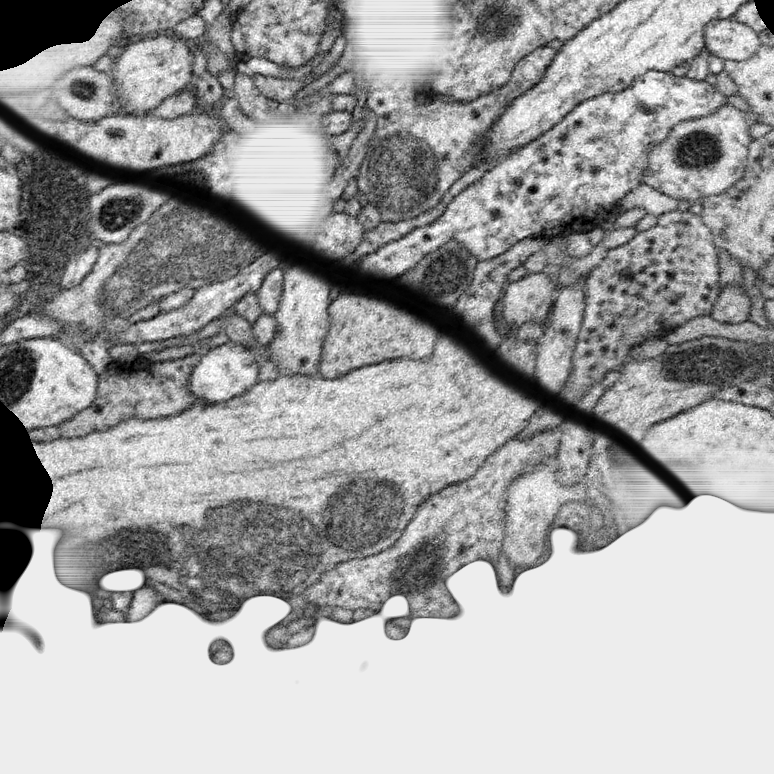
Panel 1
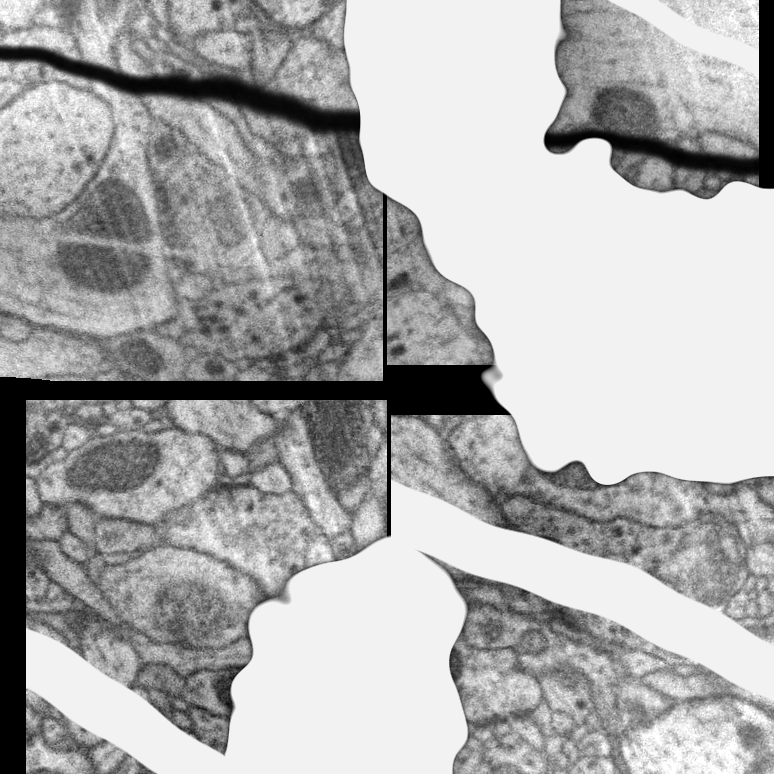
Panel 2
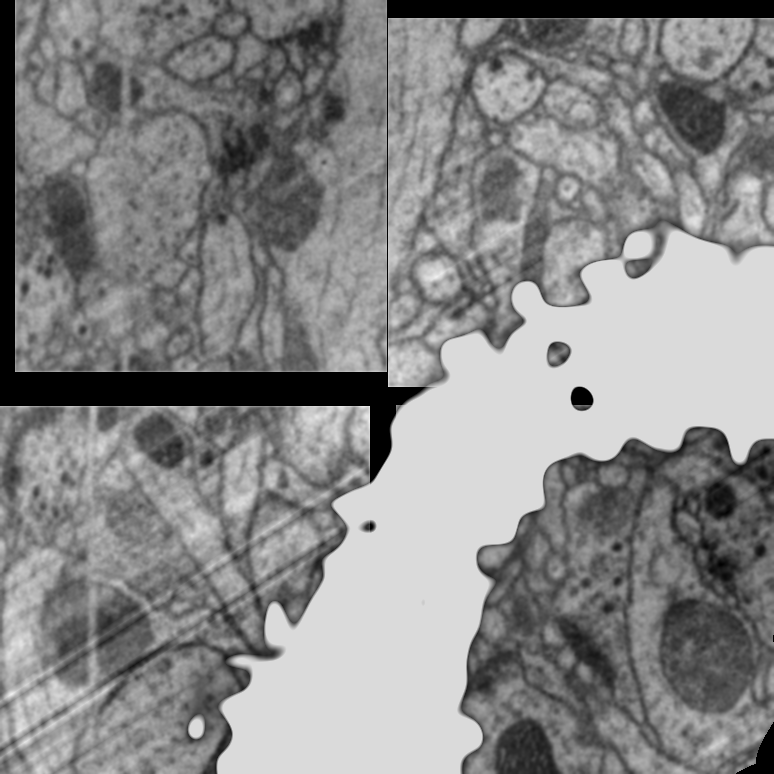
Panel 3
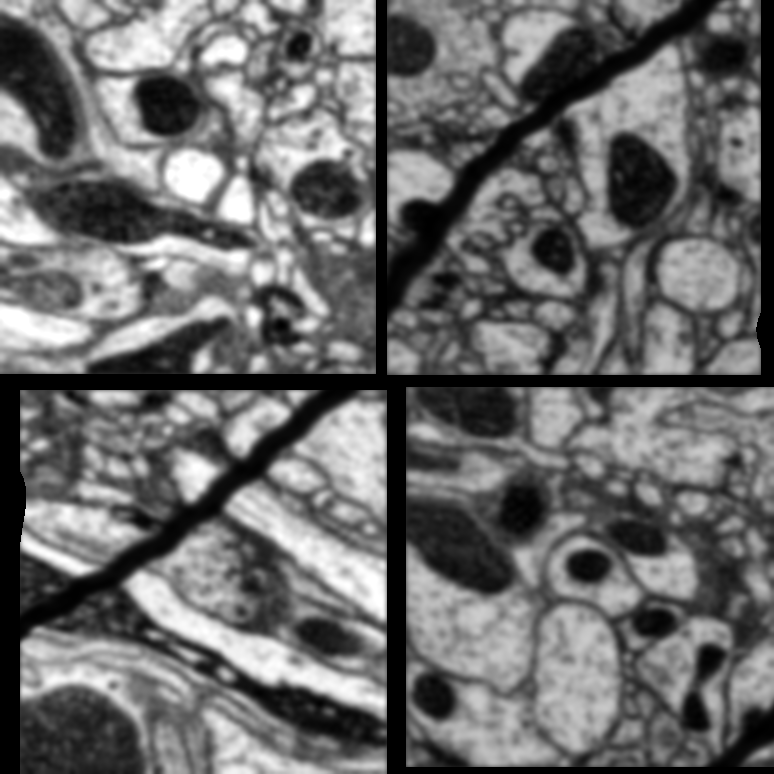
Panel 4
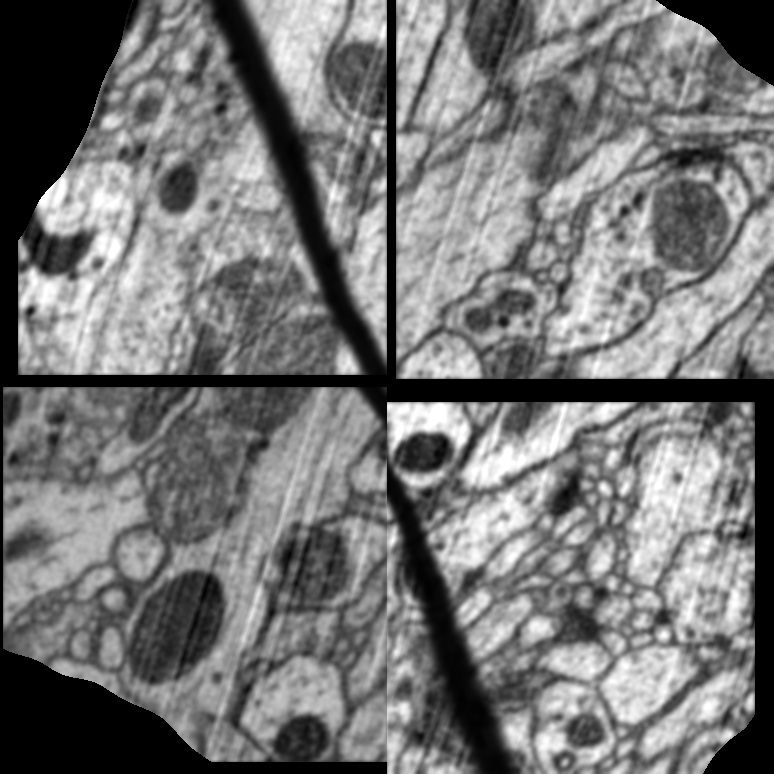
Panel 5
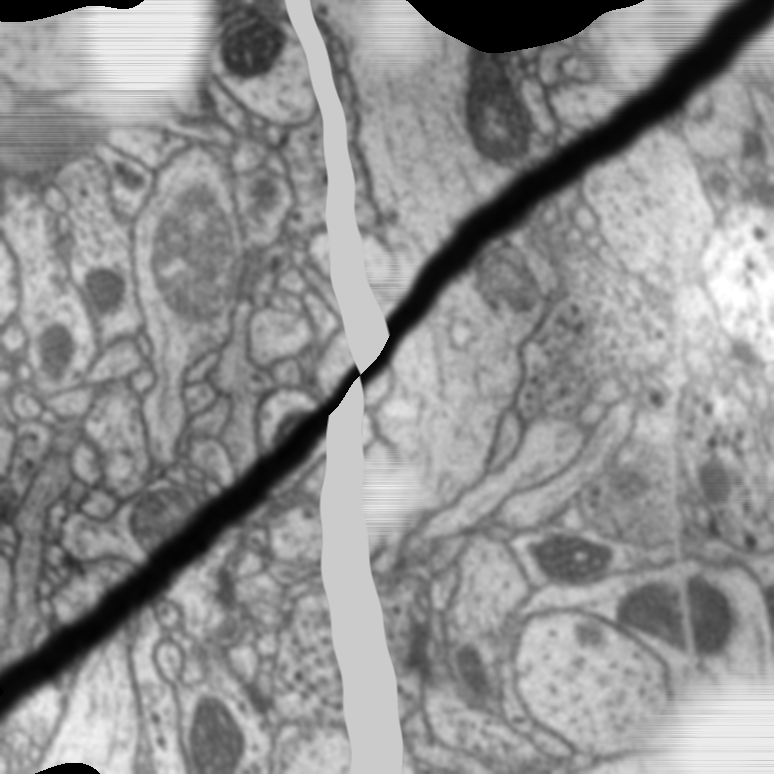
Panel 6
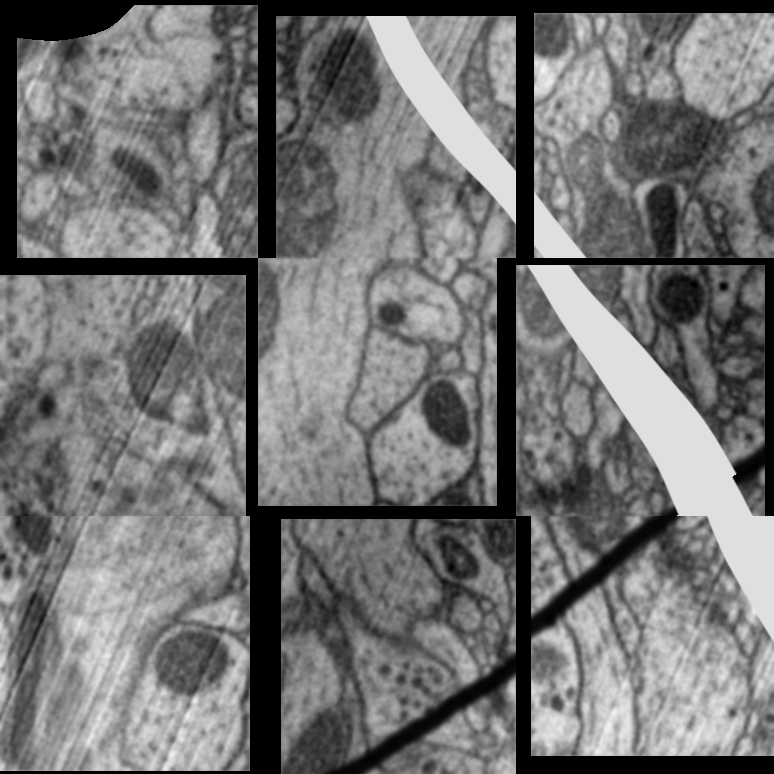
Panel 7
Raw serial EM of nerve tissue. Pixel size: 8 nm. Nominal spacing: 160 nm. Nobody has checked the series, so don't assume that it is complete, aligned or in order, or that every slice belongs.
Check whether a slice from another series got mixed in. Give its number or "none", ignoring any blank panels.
4

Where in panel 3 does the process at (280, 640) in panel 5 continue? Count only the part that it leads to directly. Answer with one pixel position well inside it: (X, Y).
(450, 216)

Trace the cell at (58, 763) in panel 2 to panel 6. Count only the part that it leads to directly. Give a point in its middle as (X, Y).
(324, 320)

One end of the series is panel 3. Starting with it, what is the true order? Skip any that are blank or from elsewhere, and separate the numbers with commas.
3, 2, 6, 1, 7, 5

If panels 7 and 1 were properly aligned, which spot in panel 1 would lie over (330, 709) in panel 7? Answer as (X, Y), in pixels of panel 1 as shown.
(679, 364)

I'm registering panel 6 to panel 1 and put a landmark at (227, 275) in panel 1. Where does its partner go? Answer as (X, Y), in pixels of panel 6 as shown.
(242, 264)

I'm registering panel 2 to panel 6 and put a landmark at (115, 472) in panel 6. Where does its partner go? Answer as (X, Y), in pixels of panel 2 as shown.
(763, 514)

